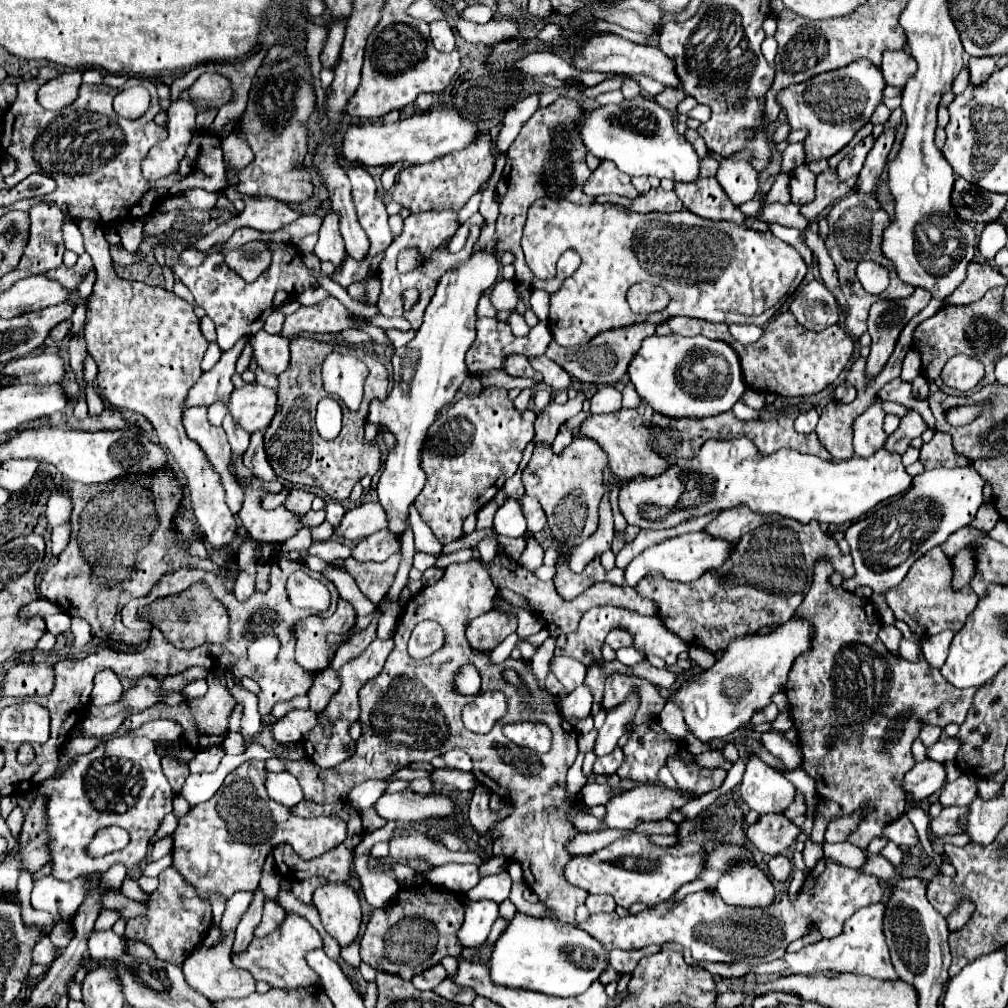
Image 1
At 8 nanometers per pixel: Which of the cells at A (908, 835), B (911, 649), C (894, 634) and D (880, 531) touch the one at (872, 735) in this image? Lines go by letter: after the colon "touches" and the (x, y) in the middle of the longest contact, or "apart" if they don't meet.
A: touches (890, 823)
B: touches (908, 659)
C: touches (883, 643)
D: touches (876, 614)

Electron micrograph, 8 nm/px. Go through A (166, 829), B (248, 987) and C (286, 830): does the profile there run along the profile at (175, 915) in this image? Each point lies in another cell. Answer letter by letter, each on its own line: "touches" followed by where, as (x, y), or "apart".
A: apart
B: touches (190, 953)
C: touches (188, 882)

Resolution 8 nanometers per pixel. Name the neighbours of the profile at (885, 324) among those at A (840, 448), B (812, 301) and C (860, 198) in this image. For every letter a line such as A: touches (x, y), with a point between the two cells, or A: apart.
A: touches (893, 348)
B: apart
C: touches (885, 299)

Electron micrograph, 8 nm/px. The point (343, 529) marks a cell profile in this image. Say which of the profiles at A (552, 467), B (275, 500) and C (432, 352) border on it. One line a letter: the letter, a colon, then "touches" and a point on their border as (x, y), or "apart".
A: apart
B: apart
C: touches (385, 513)

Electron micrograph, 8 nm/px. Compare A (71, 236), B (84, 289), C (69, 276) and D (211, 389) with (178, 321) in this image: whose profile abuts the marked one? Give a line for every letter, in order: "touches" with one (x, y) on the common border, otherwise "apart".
A: touches (81, 237)
B: touches (94, 282)
C: touches (90, 258)
D: touches (189, 390)

